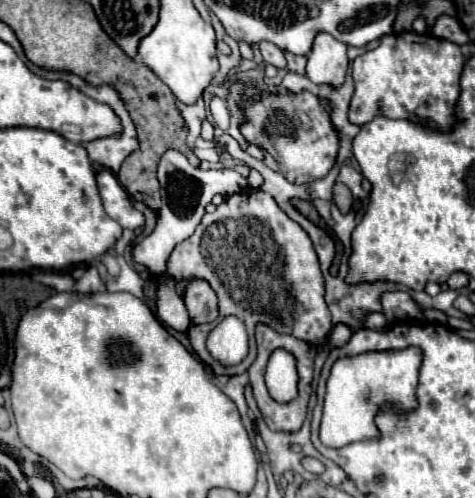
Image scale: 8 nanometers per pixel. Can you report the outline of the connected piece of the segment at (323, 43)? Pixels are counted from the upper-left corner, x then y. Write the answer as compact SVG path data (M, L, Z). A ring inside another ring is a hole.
M320 31L314 39L312 51L306 63L306 75L314 83L330 83L340 85L344 81L348 69L346 45L334 39L330 33Z

